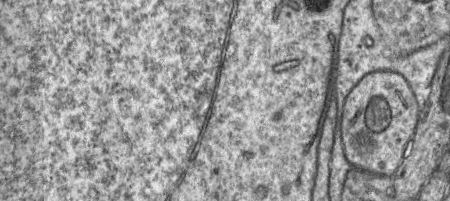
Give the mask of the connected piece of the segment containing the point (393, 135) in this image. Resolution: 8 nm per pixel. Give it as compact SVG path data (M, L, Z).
M392 71L367 74L344 103L341 134L346 159L353 168L392 177L407 154L419 117L414 92L401 74Z

